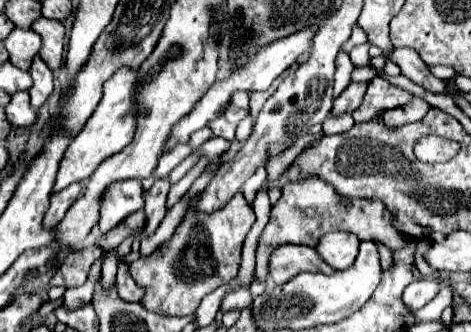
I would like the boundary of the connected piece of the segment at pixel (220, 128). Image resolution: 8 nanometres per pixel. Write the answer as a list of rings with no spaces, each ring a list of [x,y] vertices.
[[[226,106],[226,110],[220,112],[220,116],[216,120],[212,120],[212,124],[208,124],[208,128],[214,132],[214,136],[222,136],[232,142],[236,136],[238,122],[244,120],[246,116],[248,116],[248,110],[238,110],[238,108]]]

